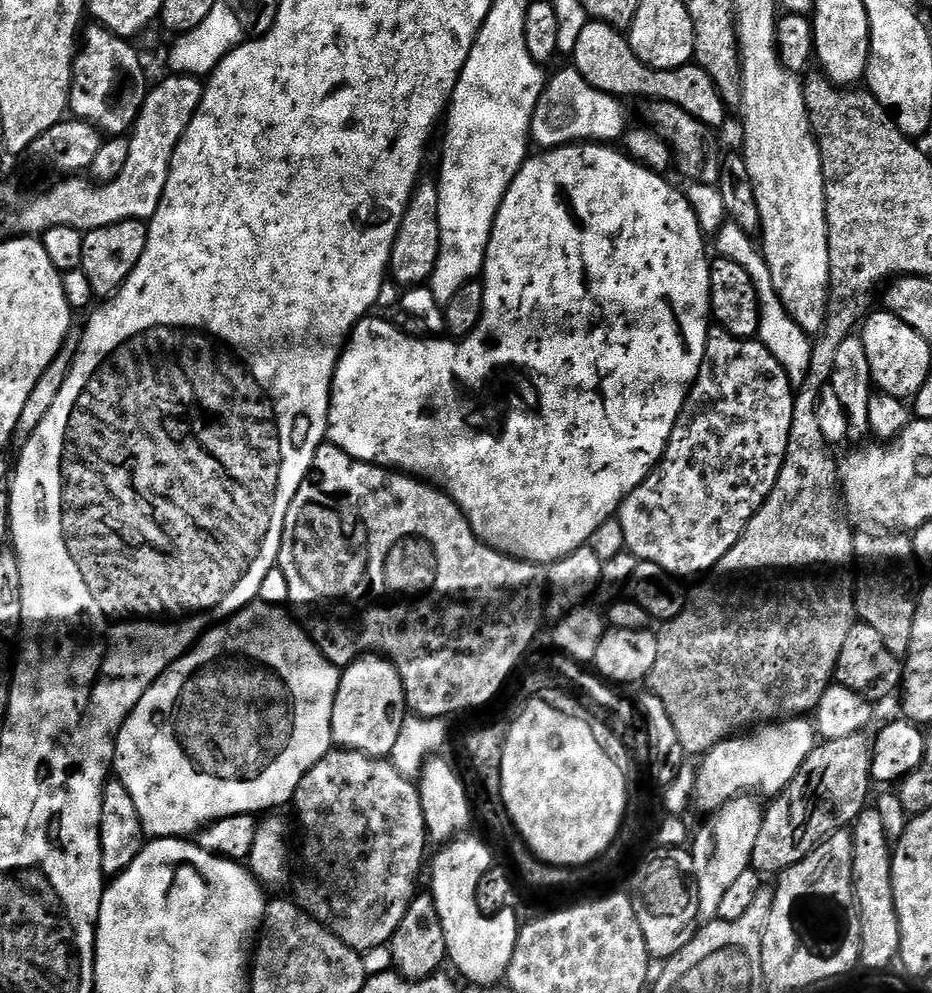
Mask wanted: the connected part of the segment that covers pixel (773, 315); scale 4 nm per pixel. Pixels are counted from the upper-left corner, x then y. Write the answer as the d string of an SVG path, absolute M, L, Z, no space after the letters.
M733 224L725 225L717 235L717 252L723 259L734 260L743 266L750 275L752 285L755 286L756 298L759 302L759 330L757 337L764 344L776 361L784 368L788 380L794 388L799 388L809 374L810 358L812 357L812 345L809 335L794 323L788 316L788 311L782 306L773 288L773 279L769 276L769 267L766 266L764 255L759 247L752 244L753 240Z

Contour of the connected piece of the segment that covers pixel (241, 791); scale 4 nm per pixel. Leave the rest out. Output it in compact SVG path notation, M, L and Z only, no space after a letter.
M259 607L248 608L245 612L238 613L225 632L202 641L196 649L192 648L184 652L179 659L173 660L149 686L118 733L118 739L115 741L114 772L134 800L141 826L149 837L184 838L189 835L187 832L196 834L205 826L224 820L228 816L247 816L257 814L256 812L267 813L269 810L276 810L279 804L284 804L287 800L289 803L295 797L300 779L333 747L332 711L336 695L339 693L341 669L324 657L323 652L312 643L311 636L301 625L299 628L296 624L288 624L279 607Z

